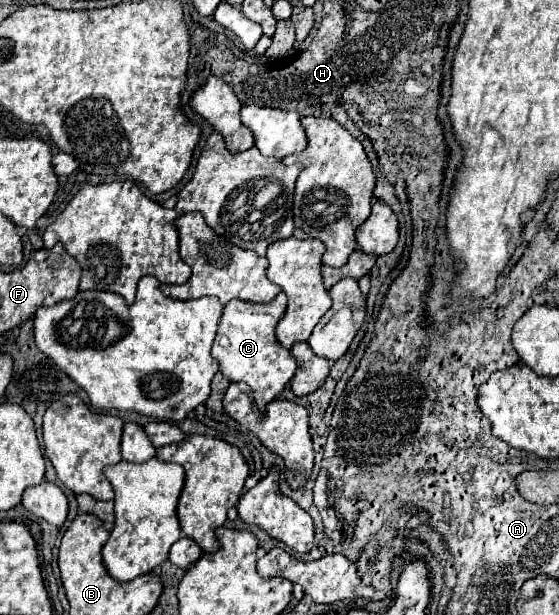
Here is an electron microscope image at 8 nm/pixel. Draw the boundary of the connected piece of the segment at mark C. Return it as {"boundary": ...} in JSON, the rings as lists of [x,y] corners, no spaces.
{"boundary":[[[279,293],[271,303],[229,301],[223,307],[217,337],[211,347],[211,355],[219,361],[219,371],[229,381],[245,381],[253,389],[253,399],[263,413],[266,412],[267,403],[283,391],[297,369],[297,363],[289,349],[281,347],[275,339],[275,325],[283,317],[285,307],[285,293]]]}

